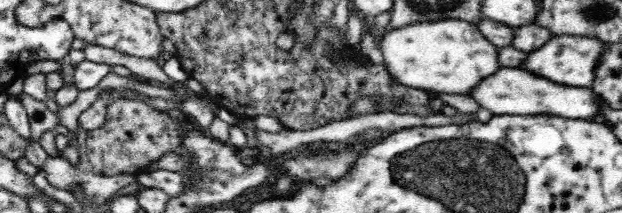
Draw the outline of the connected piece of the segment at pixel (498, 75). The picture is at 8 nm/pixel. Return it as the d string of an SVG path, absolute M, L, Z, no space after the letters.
M498 67L498 70L492 74L481 78L465 95L494 116L550 114L562 118L589 120L598 119L593 97L601 100L599 96L593 94L593 90L589 87L574 88L573 86L554 84L520 68L510 67Z

